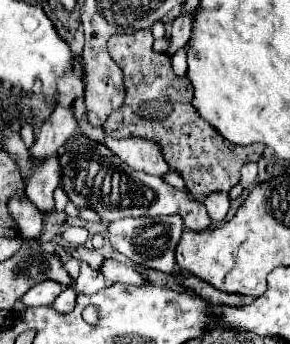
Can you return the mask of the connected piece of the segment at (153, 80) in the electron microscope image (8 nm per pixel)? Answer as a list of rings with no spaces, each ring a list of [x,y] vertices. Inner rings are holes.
[[[149,29],[111,37],[109,55],[123,69],[125,101],[121,109],[107,117],[103,125],[105,133],[113,139],[143,137],[155,141],[161,147],[167,165],[183,177],[187,189],[199,201],[215,191],[231,191],[239,183],[241,167],[245,163],[257,161],[263,145],[231,145],[205,121],[199,121],[199,115],[195,115],[191,105],[191,83],[187,77],[173,75],[171,59],[167,59],[165,53],[153,51],[153,35]]]

